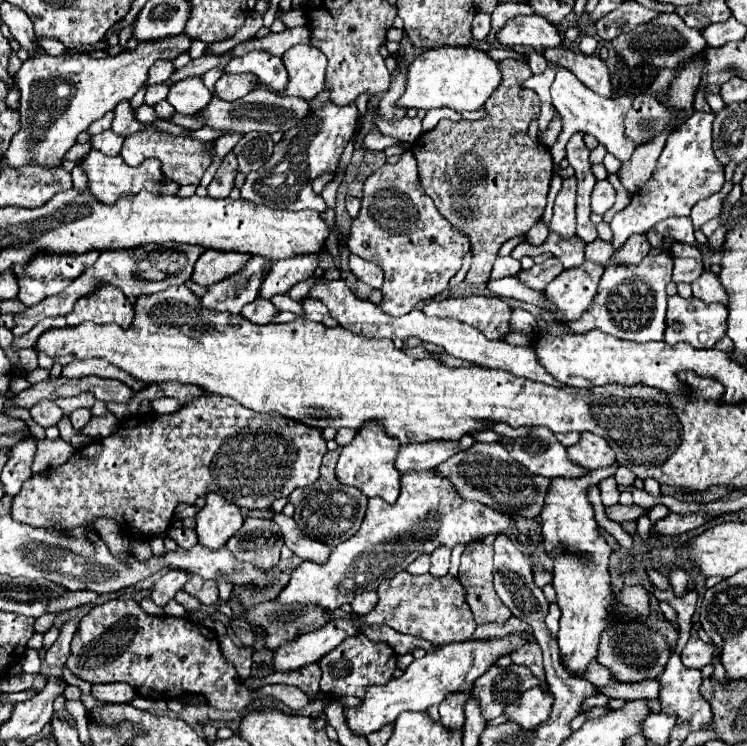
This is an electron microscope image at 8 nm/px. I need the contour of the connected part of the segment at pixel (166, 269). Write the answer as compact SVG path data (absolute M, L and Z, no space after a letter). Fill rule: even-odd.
M164 244L164 246L156 246L152 250L146 250L146 254L140 254L138 248L136 250L116 250L116 252L106 250L100 254L96 264L86 268L86 272L82 272L64 292L60 292L56 296L48 296L40 304L30 306L26 312L16 314L16 328L12 330L12 334L22 336L22 334L30 332L44 318L70 314L76 300L94 294L102 286L116 286L126 294L126 298L138 298L140 294L154 294L154 292L164 290L162 288L164 280L168 280L168 286L184 284L186 280L190 280L194 264L202 252L206 252L206 248L186 246L186 244Z

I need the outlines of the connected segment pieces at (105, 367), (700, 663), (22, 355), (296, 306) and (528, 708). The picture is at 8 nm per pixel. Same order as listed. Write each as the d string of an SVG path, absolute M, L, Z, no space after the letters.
M76 360L70 362L64 370L62 376L66 378L82 378L82 376L100 376L100 378L110 378L110 380L120 380L122 384L126 384L128 388L134 388L136 392L142 390L144 386L148 386L146 382L140 382L136 378L132 378L128 372L124 372L122 368L106 362L106 360Z
M690 634L690 640L682 650L682 662L688 668L698 668L700 670L706 664L710 664L714 656L720 656L720 654L722 654L722 648L718 648L716 644L706 644L698 636Z
M34 348L21 349L18 356L25 372L32 372L38 367L38 355Z
M278 294L271 299L272 303L276 306L278 311L289 311L304 318L304 314L301 304L298 301L294 301L288 296L288 294Z
M536 686L536 688L526 690L514 704L510 704L510 708L506 708L504 714L510 720L530 730L542 724L544 720L548 720L552 712L552 704L554 704L554 696L542 690L540 686Z

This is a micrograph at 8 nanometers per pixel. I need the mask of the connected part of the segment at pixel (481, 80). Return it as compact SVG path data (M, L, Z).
M442 46L434 50L424 50L410 64L406 92L398 100L400 108L454 108L458 112L478 110L490 98L490 94L500 86L502 74L496 60L492 60L484 50L476 46Z

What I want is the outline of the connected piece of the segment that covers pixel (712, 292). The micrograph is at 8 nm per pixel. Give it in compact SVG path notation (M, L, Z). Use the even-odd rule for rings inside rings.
M704 270L702 276L692 282L692 292L694 292L696 298L700 298L706 304L720 302L720 304L728 306L726 292L722 292L722 284L718 284L718 276L714 272Z

